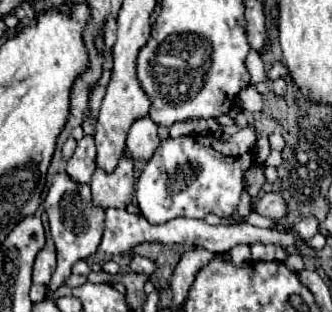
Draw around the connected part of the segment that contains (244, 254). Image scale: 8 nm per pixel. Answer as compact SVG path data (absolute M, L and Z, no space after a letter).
M245 244L234 247L232 250L229 250L227 254L234 264L244 264L244 262L252 260L250 246Z

